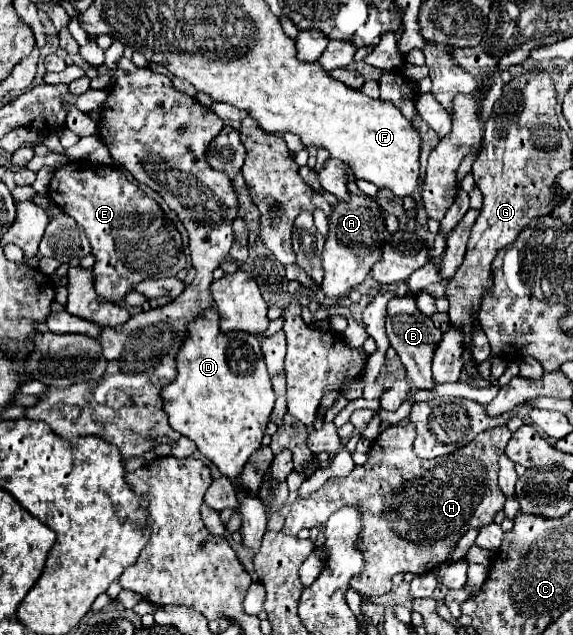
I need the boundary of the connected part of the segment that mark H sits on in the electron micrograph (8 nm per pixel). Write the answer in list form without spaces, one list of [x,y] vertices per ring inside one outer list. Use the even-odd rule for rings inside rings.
[[[412,424],[408,426],[390,426],[386,428],[374,442],[368,452],[368,460],[364,466],[356,466],[348,476],[340,478],[334,476],[326,480],[322,488],[318,488],[314,494],[310,494],[304,500],[296,500],[286,516],[284,534],[296,536],[302,528],[312,526],[324,526],[326,518],[346,506],[346,504],[360,504],[364,512],[364,530],[362,530],[362,552],[366,554],[366,570],[360,576],[354,576],[350,580],[350,586],[364,598],[382,596],[390,590],[392,576],[402,572],[412,574],[426,574],[432,572],[446,554],[456,546],[456,542],[470,530],[470,528],[482,528],[486,524],[492,524],[494,514],[504,506],[506,496],[502,494],[498,486],[498,456],[504,452],[512,432],[502,426],[494,430],[486,430],[474,438],[468,446],[462,450],[456,450],[454,454],[448,454],[446,458],[434,458],[434,460],[422,460],[414,454],[412,444],[416,438],[416,428]]]

